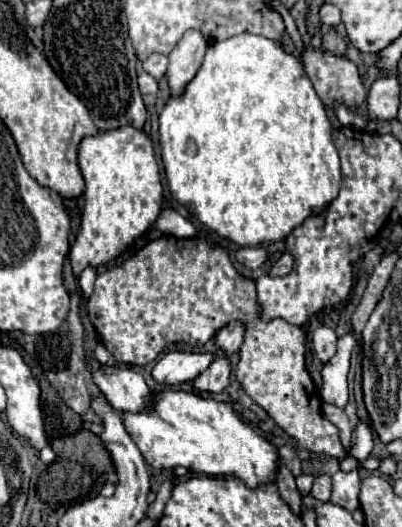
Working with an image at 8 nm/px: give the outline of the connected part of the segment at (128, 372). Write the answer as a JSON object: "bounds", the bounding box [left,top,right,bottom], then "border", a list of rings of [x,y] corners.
{"bounds":[93,367,153,413],"border":[[[101,367],[93,373],[95,385],[119,413],[151,413],[153,393],[143,375],[127,367]]]}

